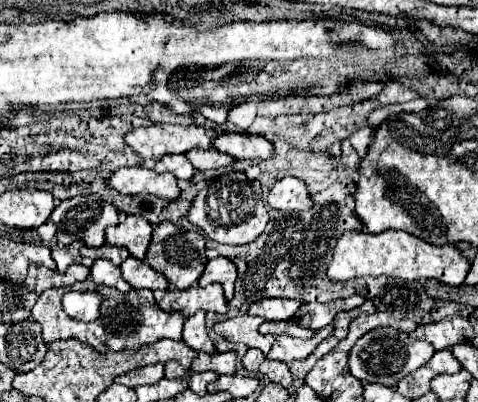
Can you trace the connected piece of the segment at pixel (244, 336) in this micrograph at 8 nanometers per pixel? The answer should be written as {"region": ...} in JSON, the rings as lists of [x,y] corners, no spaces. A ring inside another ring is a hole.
{"region":[[[245,314],[245,316],[229,318],[225,322],[217,322],[213,326],[213,330],[219,336],[227,338],[229,342],[243,342],[249,348],[259,348],[263,354],[269,354],[269,350],[275,342],[275,336],[273,334],[265,334],[265,336],[259,334],[261,324],[263,324],[263,318]]]}

